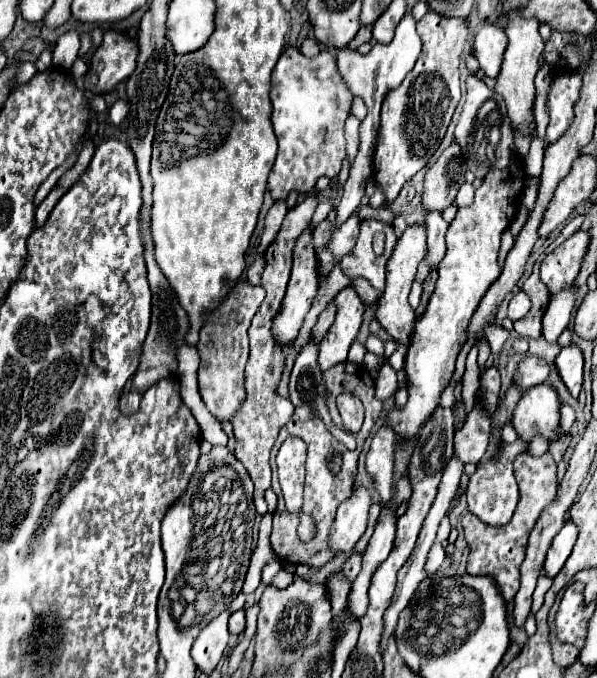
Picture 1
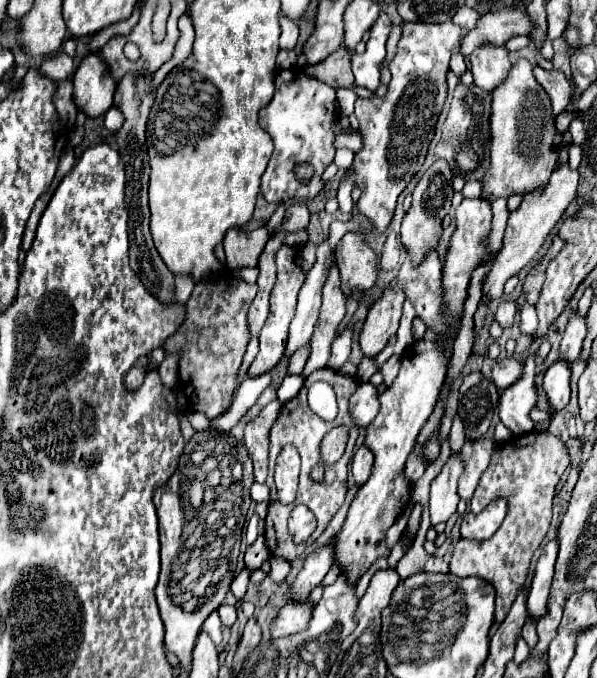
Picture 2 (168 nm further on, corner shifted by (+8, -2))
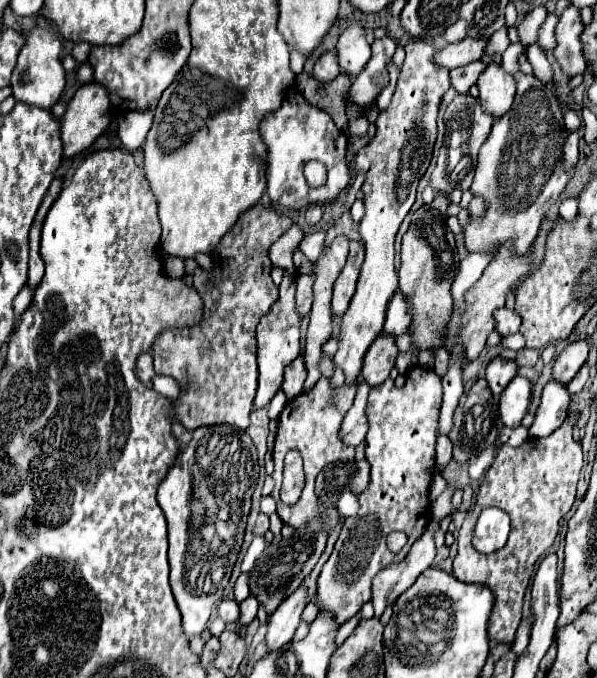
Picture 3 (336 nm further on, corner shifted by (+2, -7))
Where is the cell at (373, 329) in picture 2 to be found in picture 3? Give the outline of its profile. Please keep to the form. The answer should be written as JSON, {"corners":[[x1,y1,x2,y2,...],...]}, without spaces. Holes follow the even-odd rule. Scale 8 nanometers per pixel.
{"corners":[[379,335,373,341,363,363,363,379,369,387,377,387,389,377,391,369,395,367,397,353,399,351,395,347,395,337]]}

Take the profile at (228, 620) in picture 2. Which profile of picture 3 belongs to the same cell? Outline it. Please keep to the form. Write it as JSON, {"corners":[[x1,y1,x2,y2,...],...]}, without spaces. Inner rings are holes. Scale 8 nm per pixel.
{"corners":[[223,599,223,601,219,603,217,611,219,611,219,617,221,617,225,623,233,623,233,621,237,621,237,617,239,617,239,605,237,605,237,601,233,601,233,599]]}

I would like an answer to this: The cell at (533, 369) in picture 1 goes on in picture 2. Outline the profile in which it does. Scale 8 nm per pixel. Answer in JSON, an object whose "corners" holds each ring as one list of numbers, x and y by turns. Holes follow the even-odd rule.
{"corners":[[505,358,505,360,497,360,493,366,493,382,499,390,509,388,509,384,513,386,523,374,523,364,515,358]]}

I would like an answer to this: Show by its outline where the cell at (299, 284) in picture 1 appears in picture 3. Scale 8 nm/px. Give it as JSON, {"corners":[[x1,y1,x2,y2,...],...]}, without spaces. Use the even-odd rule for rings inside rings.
{"corners":[[285,273,279,285,279,299,271,305,267,315,259,321,257,343,259,343,259,387,255,397,255,409,269,405,273,395,281,389,283,369,299,355,299,315,295,313,295,277]]}

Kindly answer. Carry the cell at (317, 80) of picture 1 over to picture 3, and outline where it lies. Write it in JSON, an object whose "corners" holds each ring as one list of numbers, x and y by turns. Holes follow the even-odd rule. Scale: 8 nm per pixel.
{"corners":[[291,89,279,111,269,113,261,121,261,139,267,147,267,193,275,205,285,209,303,209,315,201,329,201,337,193,349,187,351,183,351,169,345,157,347,151,347,137,335,127,331,117,323,113,323,109,315,109,303,101,303,95,297,89],[307,161,321,161,327,165,327,183,323,187,309,187,303,175,303,167]]}

